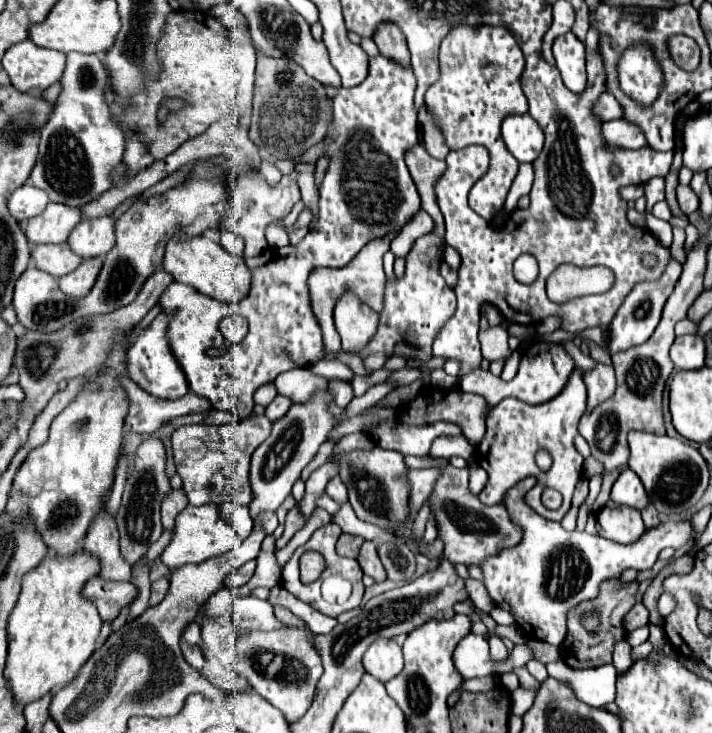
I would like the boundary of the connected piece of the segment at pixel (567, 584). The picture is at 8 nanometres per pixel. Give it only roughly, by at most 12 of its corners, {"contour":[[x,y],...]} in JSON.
{"contour":[[502,499],[522,541],[480,563],[496,607],[562,645],[606,579],[650,569],[694,529],[666,521],[628,545],[566,531]]}

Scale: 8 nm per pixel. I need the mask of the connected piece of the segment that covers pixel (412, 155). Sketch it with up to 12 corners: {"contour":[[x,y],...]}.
{"contour":[[420,143],[406,153],[408,171],[444,239],[444,219],[434,199],[434,183],[446,163],[430,157]]}

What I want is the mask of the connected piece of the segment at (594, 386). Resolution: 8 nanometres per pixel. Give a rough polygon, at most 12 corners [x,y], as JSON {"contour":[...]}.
{"contour":[[596,363],[582,377],[588,409],[608,399],[616,389],[612,365]]}

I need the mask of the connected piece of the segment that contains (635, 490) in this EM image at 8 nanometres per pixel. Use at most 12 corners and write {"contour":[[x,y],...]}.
{"contour":[[624,469],[610,493],[614,503],[644,509],[642,481]]}

